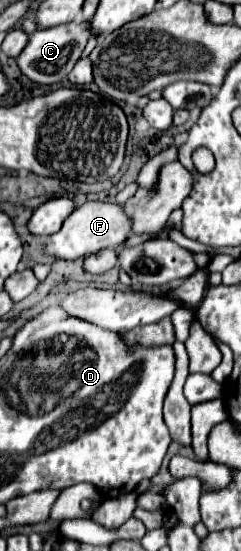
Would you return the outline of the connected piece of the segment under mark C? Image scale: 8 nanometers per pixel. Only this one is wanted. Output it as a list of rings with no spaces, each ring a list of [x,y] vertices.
[[[71,22],[45,30],[35,30],[27,42],[27,48],[23,48],[23,52],[17,56],[17,64],[29,80],[37,84],[57,84],[63,78],[67,78],[67,74],[73,70],[75,62],[81,58],[81,52],[89,36],[91,30],[87,22]]]

